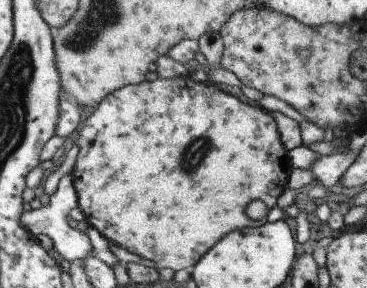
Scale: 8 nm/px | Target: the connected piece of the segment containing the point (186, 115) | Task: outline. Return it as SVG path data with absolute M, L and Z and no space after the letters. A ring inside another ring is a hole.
M158 77L153 81L144 81L140 84L131 84L122 88L119 88L118 91L112 92L111 95L108 95L106 99L100 103L96 109L92 112L92 114L85 120L84 126L80 129L80 136L78 138L78 146L81 148L81 152L79 157L77 158L77 163L75 169L73 170L72 176L75 180L75 187L79 194L79 207L83 211L83 214L86 218L86 223L91 225L93 228L97 229L105 238L112 241L114 244L119 245L122 248L125 248L131 253L134 253L141 258L146 258L148 260L152 260L161 268L171 268L172 270L182 270L182 268L194 268L200 260L204 258L204 255L207 254L211 248L214 248L216 244L220 242L227 234L231 232L242 230L250 227L262 226L268 223L266 218L262 220L252 220L248 214L246 214L246 208L248 208L248 204L252 202L252 200L263 200L269 208L274 208L276 206L276 200L284 194L284 190L288 188L291 176L293 173L293 164L291 163L291 158L289 155L289 150L285 147L285 144L282 144L281 132L279 129L279 124L276 122L276 119L271 115L270 111L264 110L262 107L258 105L252 106L250 103L244 102L240 100L237 96L233 94L227 93L225 90L222 90L218 85L212 84L211 82L202 82L196 80L192 80L192 78L188 77L176 77L173 79L162 79Z

